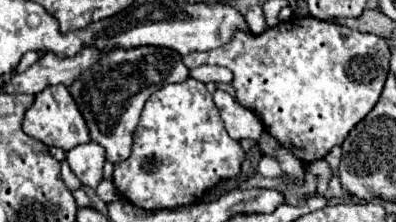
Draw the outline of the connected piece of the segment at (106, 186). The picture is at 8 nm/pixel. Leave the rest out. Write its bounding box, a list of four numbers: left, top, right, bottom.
[95,180,119,204]

